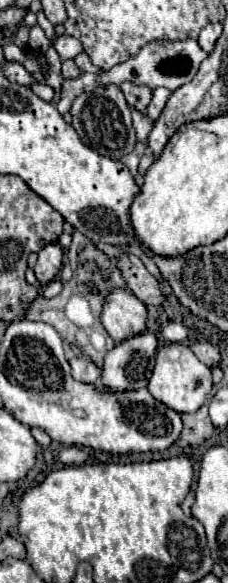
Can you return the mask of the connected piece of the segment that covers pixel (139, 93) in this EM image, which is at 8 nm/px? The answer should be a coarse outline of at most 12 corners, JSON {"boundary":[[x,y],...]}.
{"boundary":[[122,83],[128,105],[146,115],[152,89],[144,85]]}

